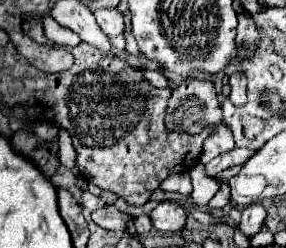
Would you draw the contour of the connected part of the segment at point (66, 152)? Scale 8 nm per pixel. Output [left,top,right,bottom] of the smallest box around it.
[60,129,80,175]

